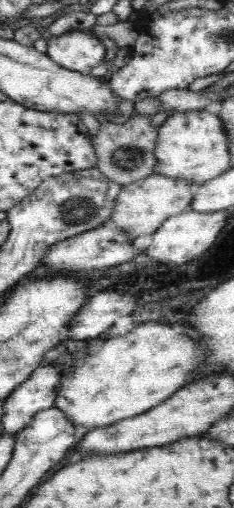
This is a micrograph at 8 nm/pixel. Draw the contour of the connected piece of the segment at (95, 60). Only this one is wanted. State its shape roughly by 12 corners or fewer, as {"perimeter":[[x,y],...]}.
{"perimeter":[[89,30],[51,36],[46,53],[67,70],[89,73],[107,49]]}

